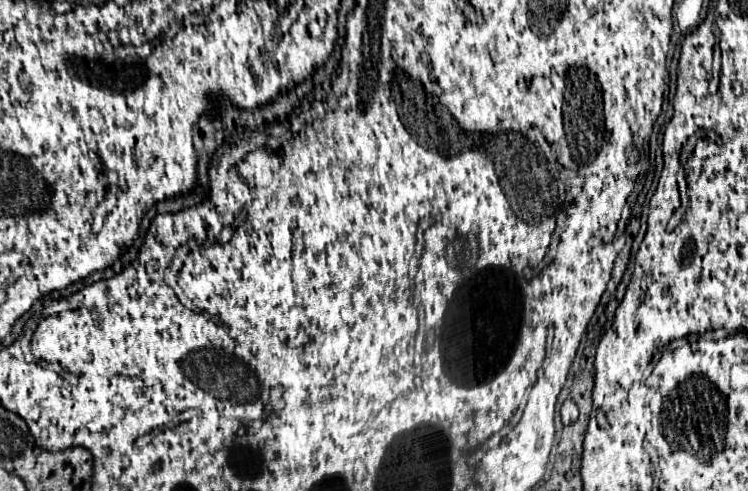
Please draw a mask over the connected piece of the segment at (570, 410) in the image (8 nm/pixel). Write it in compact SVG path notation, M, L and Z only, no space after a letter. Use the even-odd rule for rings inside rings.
M566 399L562 403L562 409L560 409L560 415L562 415L562 423L564 425L570 425L578 419L578 405L572 401L572 399Z

